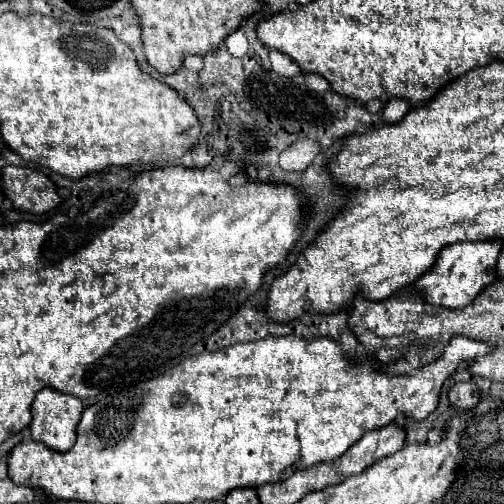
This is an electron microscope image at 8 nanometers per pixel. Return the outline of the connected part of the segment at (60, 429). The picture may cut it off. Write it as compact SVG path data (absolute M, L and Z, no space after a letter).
M52 388L40 390L32 404L32 438L56 452L68 452L76 442L76 424L82 412L84 406L80 398Z

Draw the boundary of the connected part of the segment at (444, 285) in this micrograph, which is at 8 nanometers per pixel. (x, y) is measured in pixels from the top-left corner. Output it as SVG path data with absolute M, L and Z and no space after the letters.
M502 240L486 242L456 242L444 248L434 264L434 268L422 276L414 288L424 294L424 300L444 308L464 308L468 306L488 284L496 280L496 256L500 256Z

